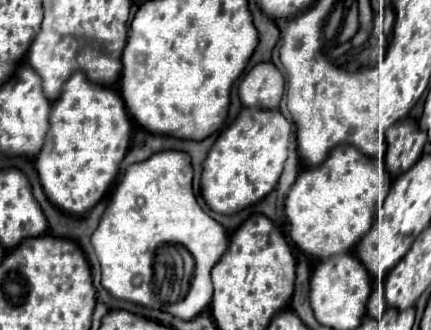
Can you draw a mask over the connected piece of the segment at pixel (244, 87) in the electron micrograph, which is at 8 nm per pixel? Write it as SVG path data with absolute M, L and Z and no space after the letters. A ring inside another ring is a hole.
M273 63L255 65L239 85L239 97L245 107L279 107L285 89L285 77Z

